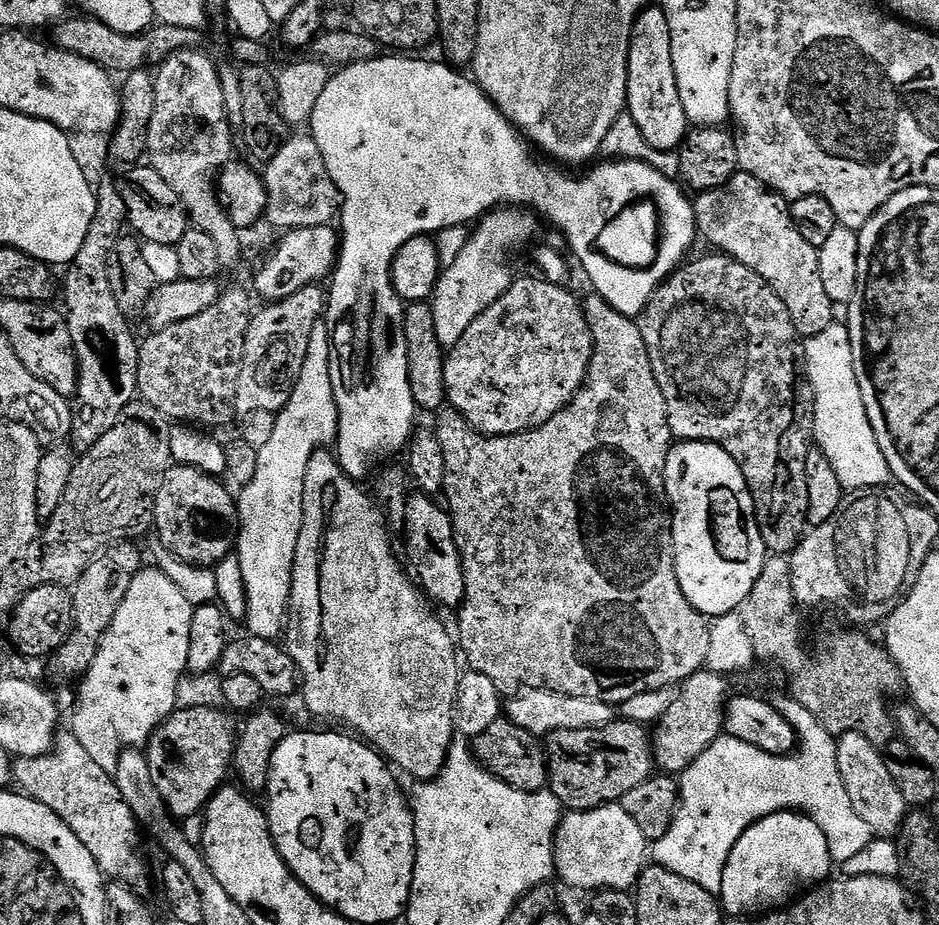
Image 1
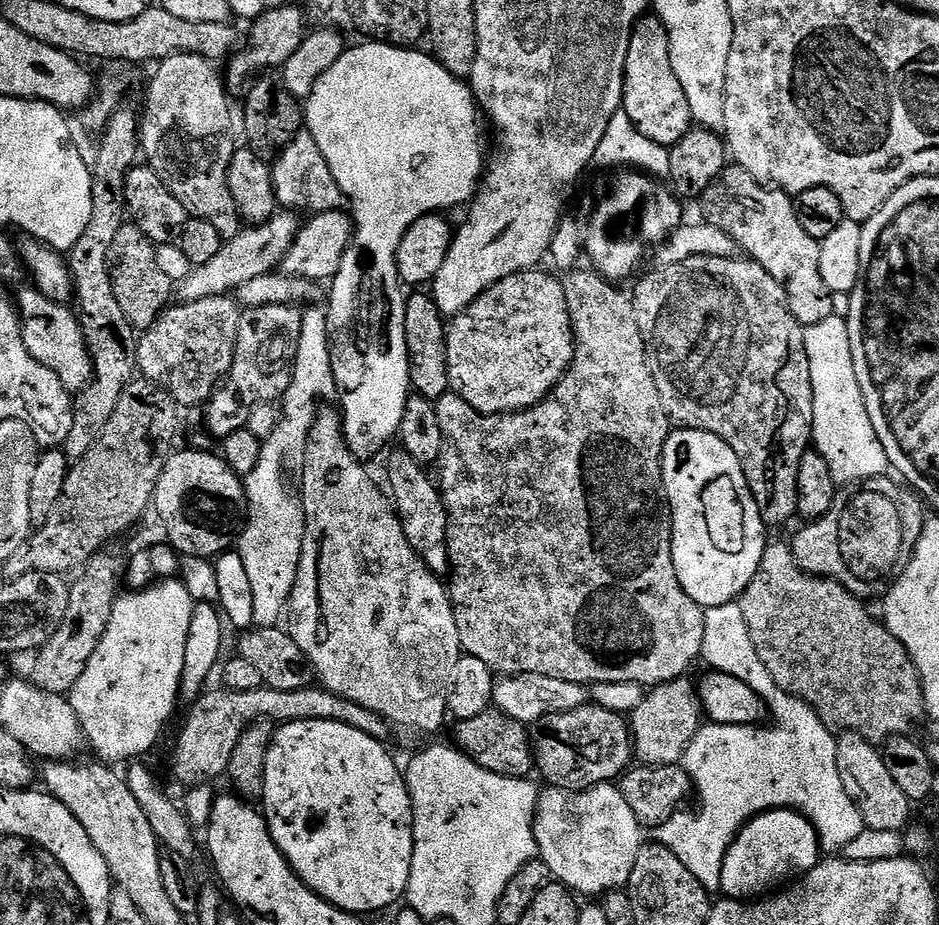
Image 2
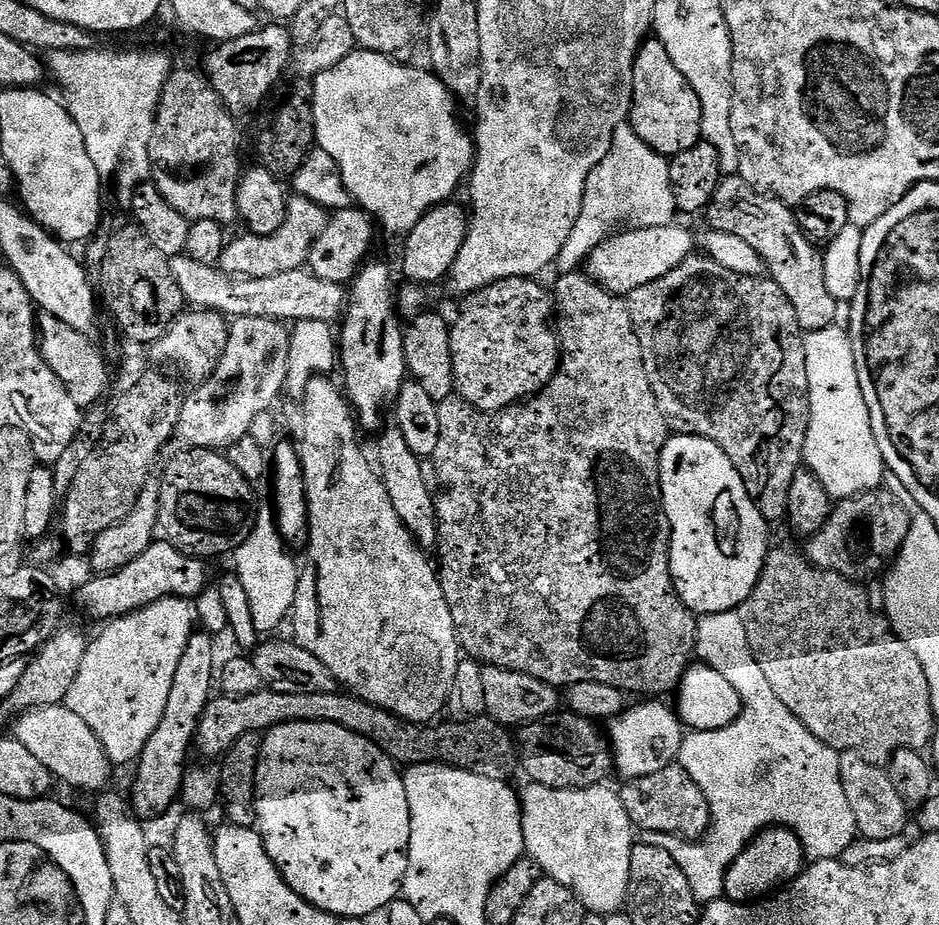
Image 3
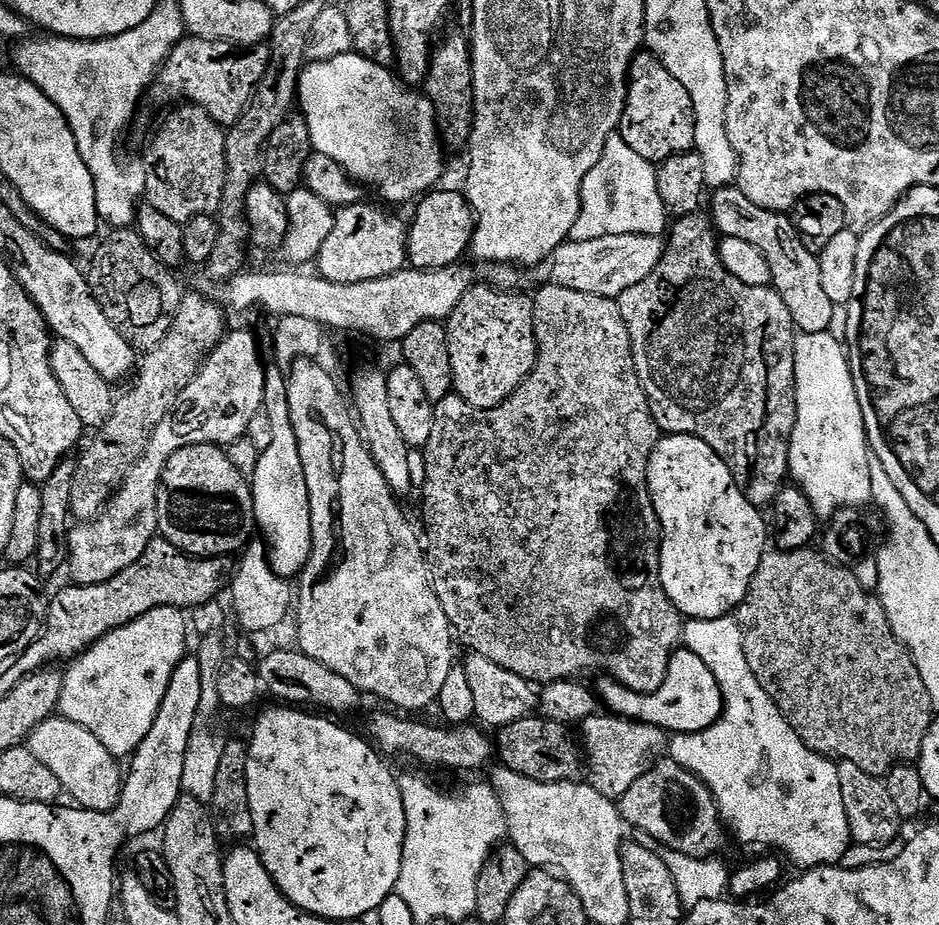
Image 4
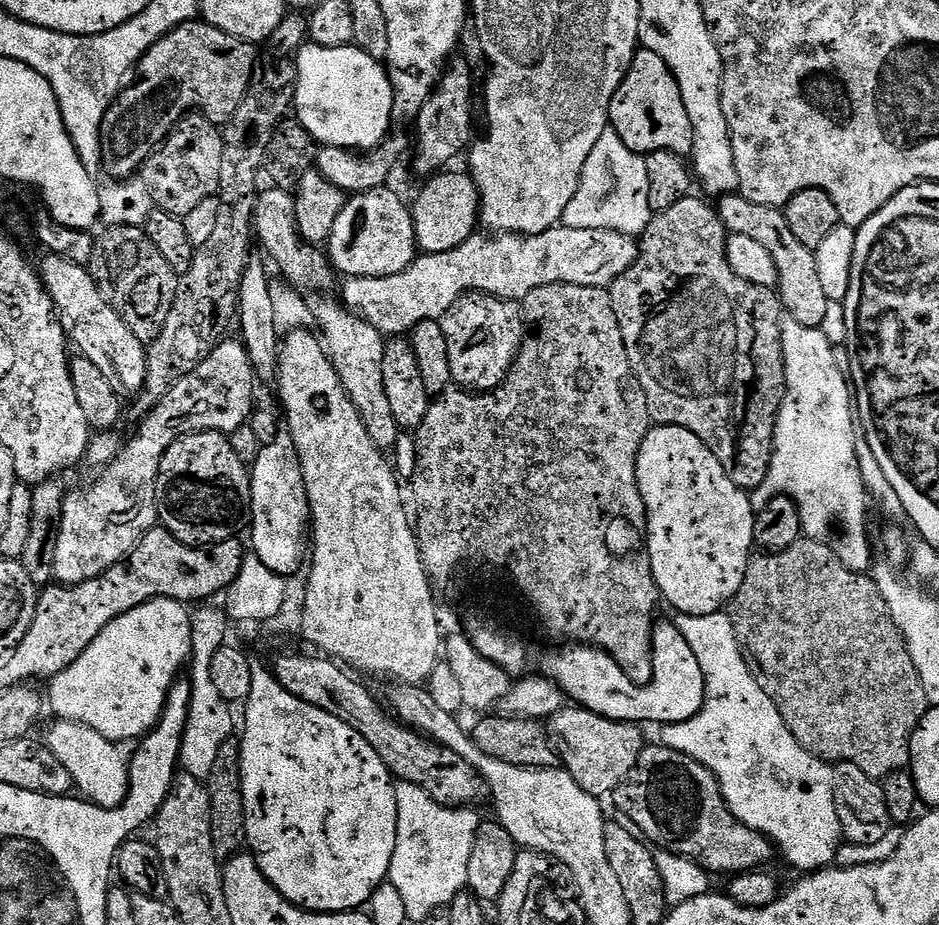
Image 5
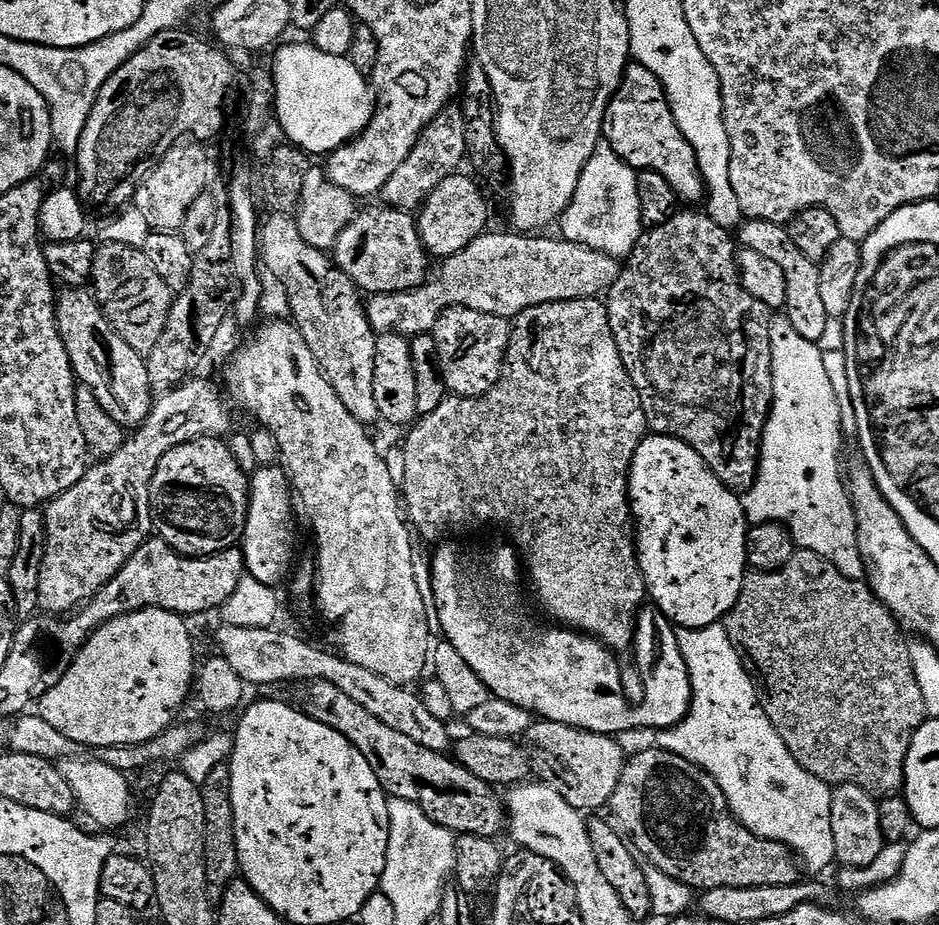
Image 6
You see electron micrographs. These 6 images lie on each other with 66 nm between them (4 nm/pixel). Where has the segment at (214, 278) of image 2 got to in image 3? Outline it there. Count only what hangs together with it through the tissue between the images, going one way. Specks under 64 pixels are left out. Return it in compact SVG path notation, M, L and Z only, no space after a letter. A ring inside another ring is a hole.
M291 195L284 209L282 223L270 235L254 235L249 232L232 239L225 245L218 261L219 269L231 276L273 277L297 269L297 256L305 257L311 244L320 236L324 225L323 209L317 208L304 196Z

